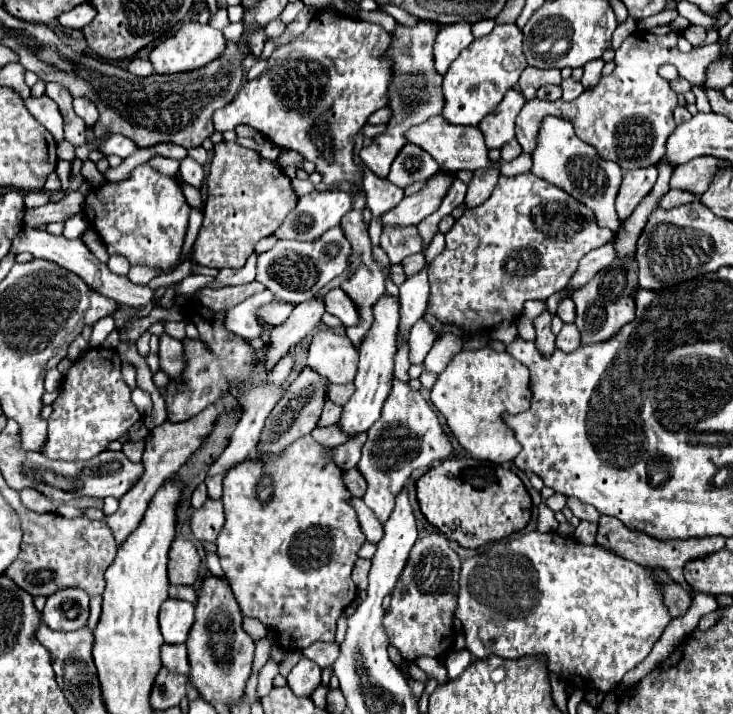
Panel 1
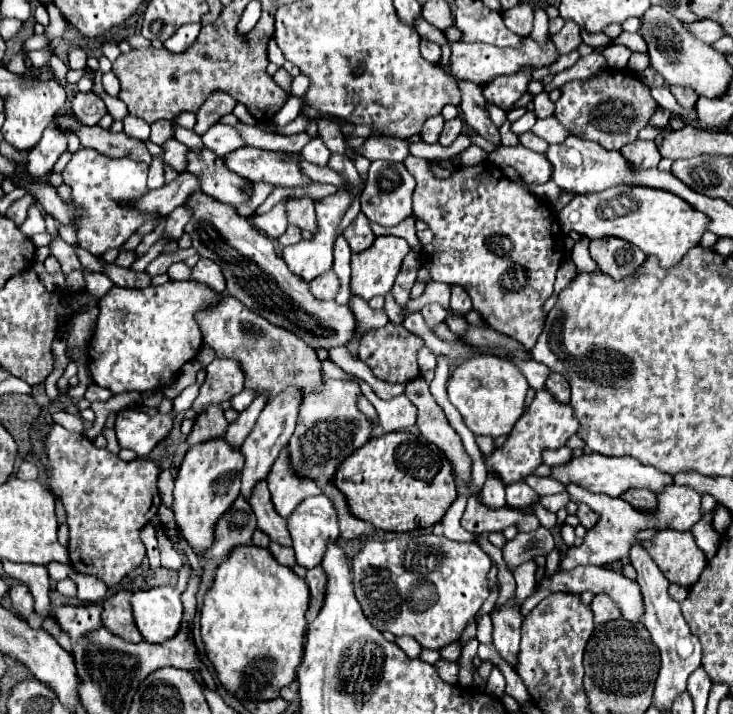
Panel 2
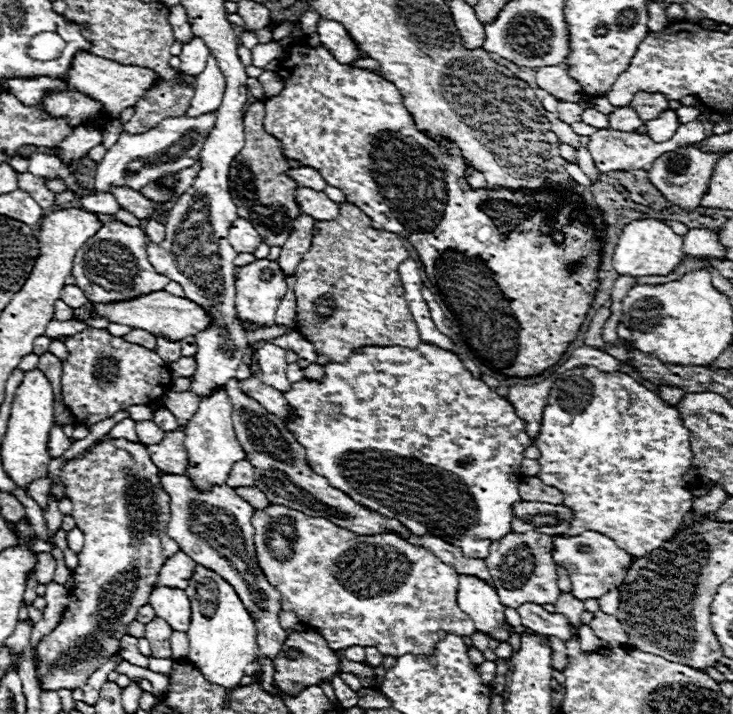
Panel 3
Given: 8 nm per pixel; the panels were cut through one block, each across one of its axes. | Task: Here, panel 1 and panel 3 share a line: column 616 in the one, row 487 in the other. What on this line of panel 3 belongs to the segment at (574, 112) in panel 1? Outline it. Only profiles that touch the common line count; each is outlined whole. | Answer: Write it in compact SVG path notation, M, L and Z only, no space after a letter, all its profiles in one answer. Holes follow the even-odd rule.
M126 438L98 440L94 448L84 450L62 466L60 480L50 484L50 492L56 500L62 500L64 496L72 500L72 518L76 520L76 526L84 532L84 548L78 554L78 566L74 570L76 588L70 592L66 612L60 624L38 644L38 656L42 660L36 674L46 690L74 690L82 688L92 672L106 664L110 656L118 652L122 638L120 634L126 634L128 624L136 620L138 608L148 604L148 596L152 592L156 576L160 574L162 564L180 548L166 530L170 522L170 496L166 494L160 482L160 470L150 460L144 444L130 442Z

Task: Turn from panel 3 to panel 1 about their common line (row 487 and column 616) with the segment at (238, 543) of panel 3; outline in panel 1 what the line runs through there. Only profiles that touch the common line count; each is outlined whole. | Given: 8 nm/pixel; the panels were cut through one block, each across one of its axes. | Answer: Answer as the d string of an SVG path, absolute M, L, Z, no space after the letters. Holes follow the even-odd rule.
M546 116L540 124L536 148L532 152L532 172L566 190L570 196L574 196L578 202L586 204L590 210L594 210L598 224L618 230L620 222L614 210L614 198L618 194L620 182L622 182L622 168L616 162L600 158L600 154L594 150L594 146L582 142L576 132L574 124L562 116Z

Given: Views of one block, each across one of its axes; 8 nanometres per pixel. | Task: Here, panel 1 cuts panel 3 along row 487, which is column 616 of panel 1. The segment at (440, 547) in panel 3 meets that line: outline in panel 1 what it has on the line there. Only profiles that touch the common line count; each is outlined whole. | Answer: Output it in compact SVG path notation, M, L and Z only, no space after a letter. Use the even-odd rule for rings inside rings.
M632 256L616 258L610 266L602 268L592 282L582 286L572 294L572 300L576 304L576 326L582 334L582 344L590 342L602 342L610 336L614 336L624 324L634 320L634 292L638 290L638 262Z

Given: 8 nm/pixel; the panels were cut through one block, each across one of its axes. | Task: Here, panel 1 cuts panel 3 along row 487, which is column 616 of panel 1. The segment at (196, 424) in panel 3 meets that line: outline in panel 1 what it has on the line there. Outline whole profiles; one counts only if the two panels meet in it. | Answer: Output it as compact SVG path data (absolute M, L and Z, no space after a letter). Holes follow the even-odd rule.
M656 166L624 174L622 186L616 196L616 212L620 222L626 222L626 218L636 210L638 202L642 202L650 194L656 178L658 178Z

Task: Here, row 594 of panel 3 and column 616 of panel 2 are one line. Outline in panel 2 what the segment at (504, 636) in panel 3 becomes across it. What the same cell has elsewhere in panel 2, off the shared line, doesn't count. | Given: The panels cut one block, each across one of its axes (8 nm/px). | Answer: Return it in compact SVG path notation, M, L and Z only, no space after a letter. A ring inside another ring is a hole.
M584 454L580 458L572 458L564 466L554 466L552 478L560 480L564 486L574 482L590 492L602 492L602 494L608 494L614 498L620 498L630 488L648 488L654 494L660 494L664 490L664 486L674 484L674 478L670 474L654 470L652 466L644 466L634 458L608 458L602 454Z

